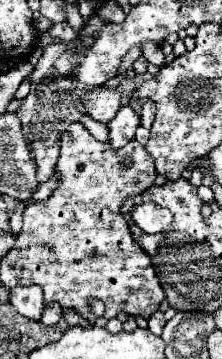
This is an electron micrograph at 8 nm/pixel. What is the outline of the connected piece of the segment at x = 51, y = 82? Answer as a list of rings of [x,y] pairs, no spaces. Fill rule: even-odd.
[[[61,23],[59,29],[49,29],[47,33],[53,39],[59,39],[59,43],[51,43],[45,47],[41,59],[37,61],[37,65],[31,73],[31,91],[25,97],[25,105],[19,109],[23,133],[31,145],[31,153],[33,153],[33,159],[37,163],[39,183],[47,181],[53,175],[53,167],[55,167],[55,161],[59,157],[59,139],[65,133],[69,123],[81,121],[95,139],[101,142],[109,140],[107,125],[93,120],[88,114],[79,111],[79,107],[75,107],[75,79],[69,75],[57,75],[57,71],[53,71],[53,61],[57,61],[67,51],[67,45],[73,43],[75,31],[67,23]]]

